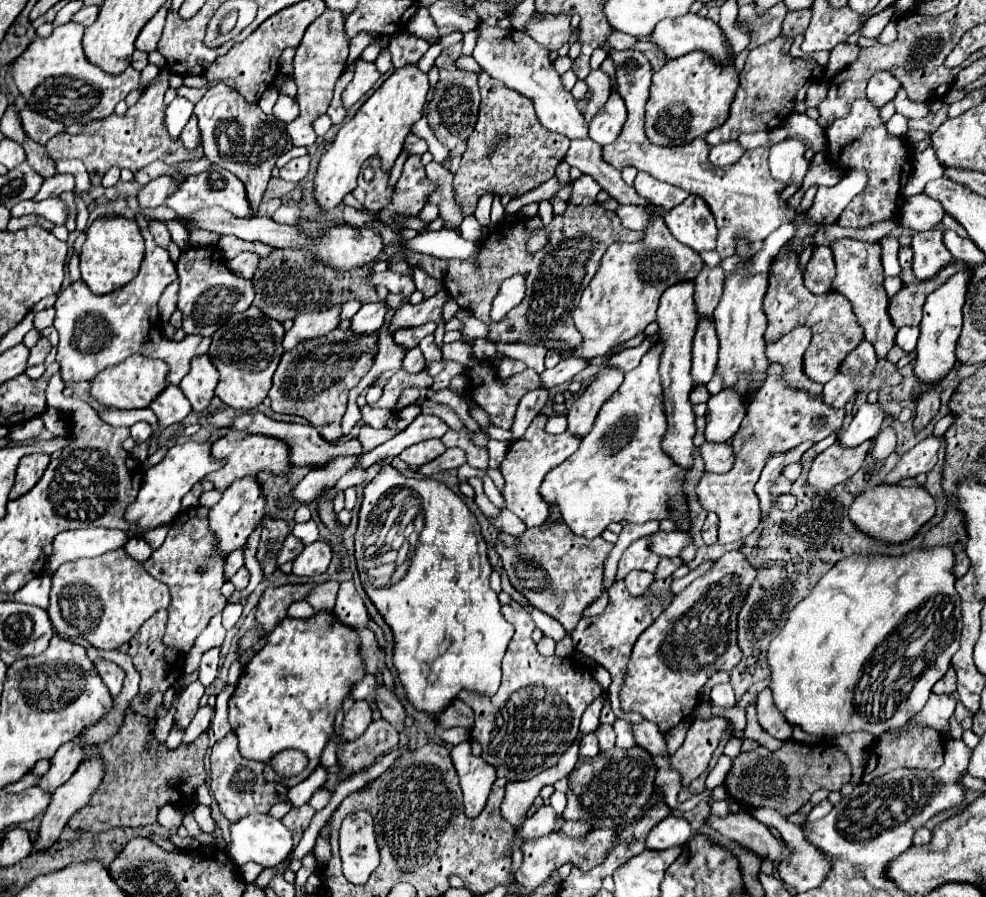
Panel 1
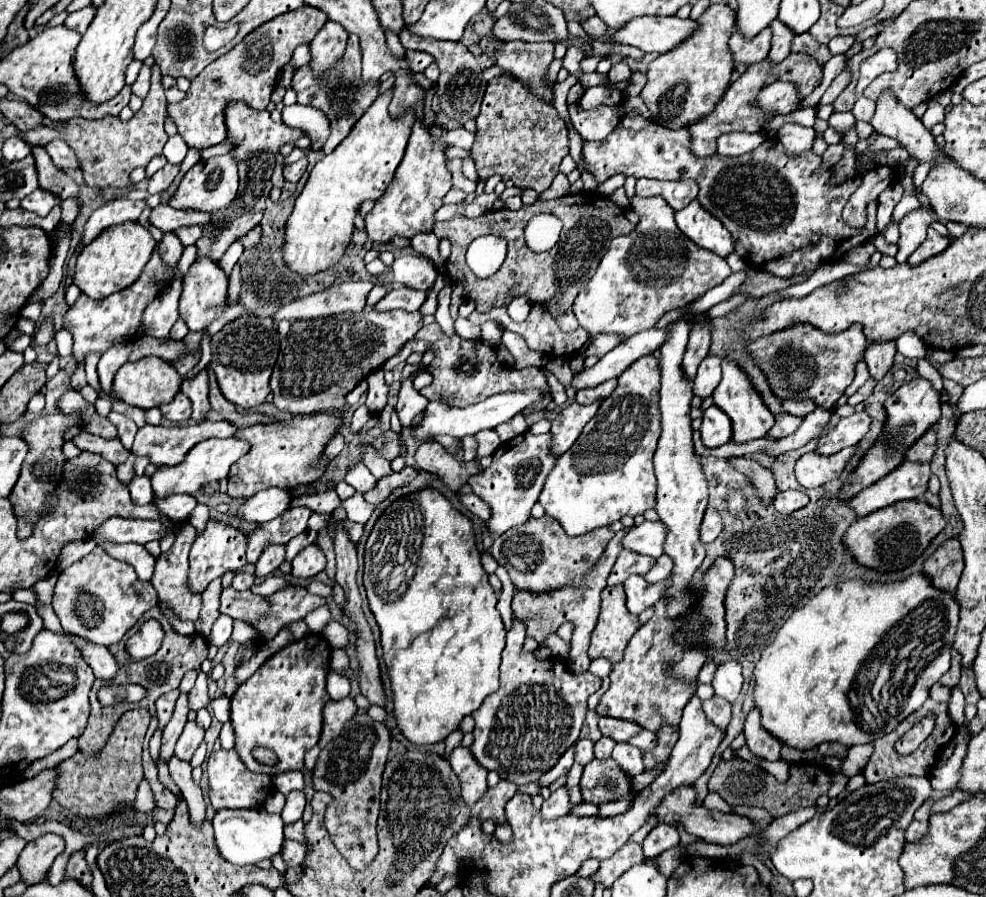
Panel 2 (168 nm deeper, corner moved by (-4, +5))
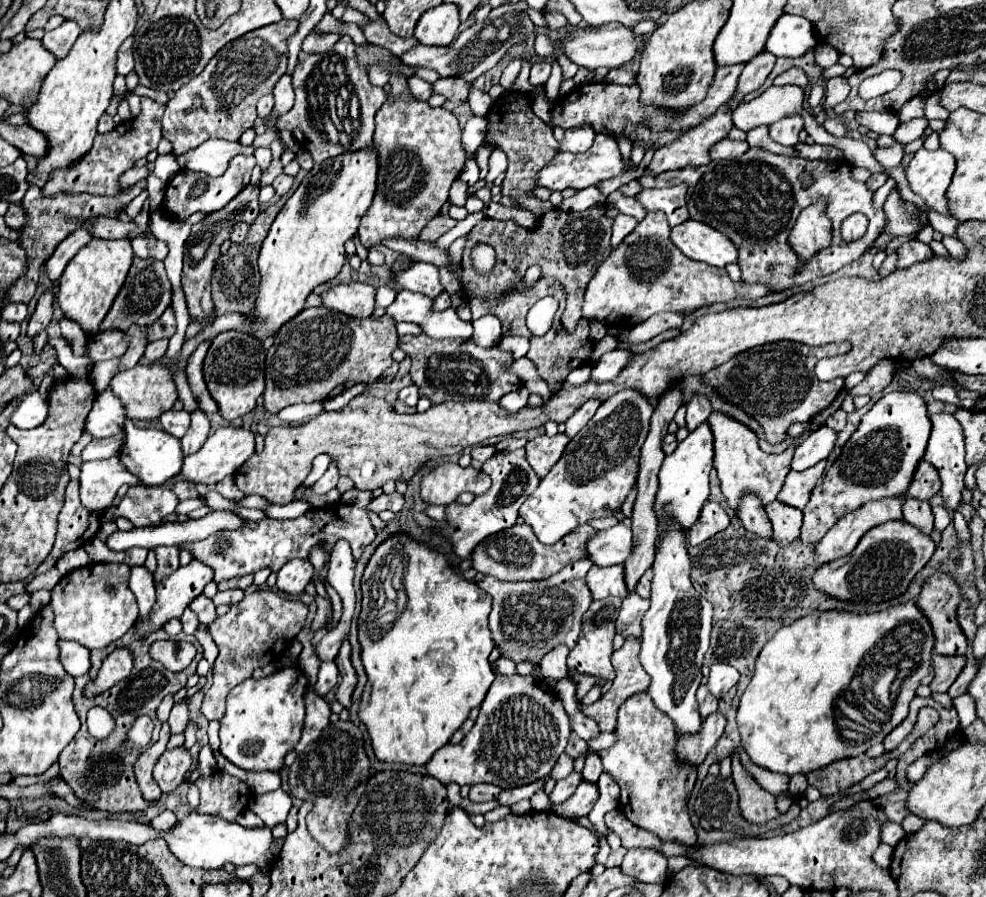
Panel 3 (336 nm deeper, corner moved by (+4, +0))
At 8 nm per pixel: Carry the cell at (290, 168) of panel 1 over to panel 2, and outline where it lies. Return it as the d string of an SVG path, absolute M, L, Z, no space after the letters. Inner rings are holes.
M301 158L301 160L285 166L283 174L285 174L285 180L287 182L299 182L299 178L303 176L305 170L307 170L307 158Z

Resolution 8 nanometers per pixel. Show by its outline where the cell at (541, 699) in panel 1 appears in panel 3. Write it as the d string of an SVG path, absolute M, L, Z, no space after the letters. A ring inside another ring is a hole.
M497 661L491 663L491 669L495 681L481 703L481 713L473 729L459 745L441 747L427 763L427 773L435 775L443 785L449 781L459 785L493 783L501 789L529 785L547 777L567 747L571 719L563 701L553 691L543 689L533 675L501 675Z

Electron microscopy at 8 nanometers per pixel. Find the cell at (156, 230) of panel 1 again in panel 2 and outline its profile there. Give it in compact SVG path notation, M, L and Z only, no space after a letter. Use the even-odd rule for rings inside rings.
M165 232L165 238L159 244L159 256L163 258L163 262L167 262L167 278L163 280L163 286L167 286L173 280L173 270L181 258L181 252L183 252L183 246L179 238L171 232Z

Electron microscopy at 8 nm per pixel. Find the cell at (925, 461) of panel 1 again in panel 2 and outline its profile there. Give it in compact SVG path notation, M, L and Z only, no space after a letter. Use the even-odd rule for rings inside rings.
M905 460L897 470L893 470L867 490L859 492L849 502L849 506L857 518L863 518L875 510L881 510L901 500L921 500L927 490L929 476L929 464L913 462L909 466L909 460Z

